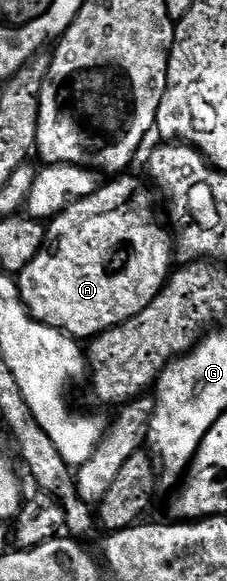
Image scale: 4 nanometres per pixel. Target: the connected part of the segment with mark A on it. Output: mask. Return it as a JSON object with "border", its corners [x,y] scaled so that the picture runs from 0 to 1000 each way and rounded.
{"border":[[[524,301],[441,317],[410,336],[330,346],[286,363],[220,375],[207,410],[145,453],[75,472],[84,506],[110,528],[181,556],[300,573],[335,583],[414,583],[467,566],[586,549],[718,499],[762,468],[762,401],[683,368],[683,339],[643,310]]]}

